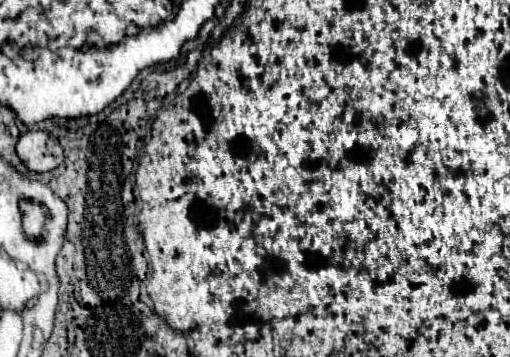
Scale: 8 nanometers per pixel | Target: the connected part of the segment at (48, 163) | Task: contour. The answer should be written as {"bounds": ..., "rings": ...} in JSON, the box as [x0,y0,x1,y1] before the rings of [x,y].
{"bounds":[17,132,63,172],"rings":[[[27,132],[19,138],[17,156],[31,172],[47,172],[63,162],[63,148],[49,132]]]}

